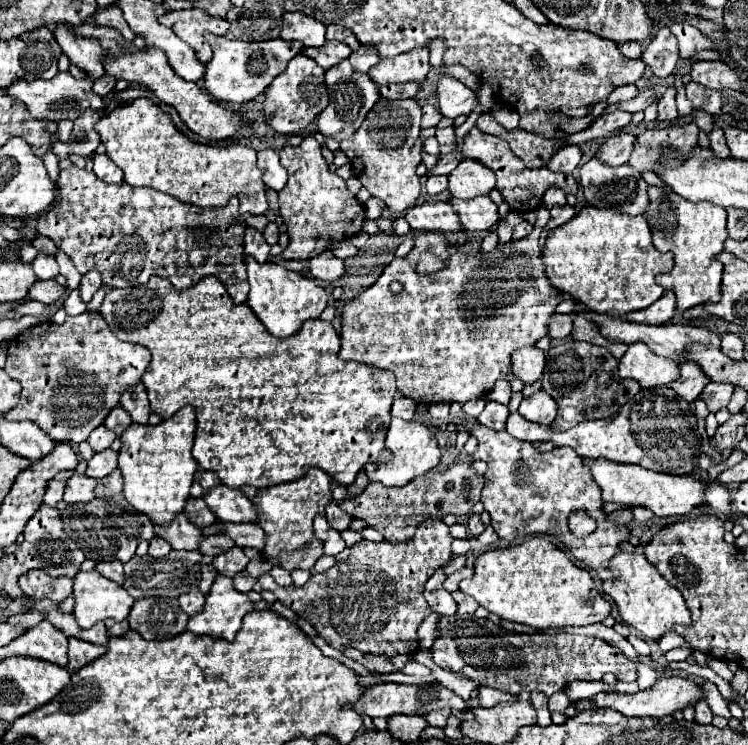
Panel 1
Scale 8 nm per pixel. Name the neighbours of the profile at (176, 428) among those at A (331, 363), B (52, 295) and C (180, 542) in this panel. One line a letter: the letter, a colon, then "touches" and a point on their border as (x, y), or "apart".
A: touches (195, 429)
B: apart
C: touches (170, 524)

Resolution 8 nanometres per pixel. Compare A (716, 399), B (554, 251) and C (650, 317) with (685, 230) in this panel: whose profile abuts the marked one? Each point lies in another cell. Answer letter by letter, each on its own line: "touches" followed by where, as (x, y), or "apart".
A: apart
B: touches (661, 252)
C: touches (675, 298)

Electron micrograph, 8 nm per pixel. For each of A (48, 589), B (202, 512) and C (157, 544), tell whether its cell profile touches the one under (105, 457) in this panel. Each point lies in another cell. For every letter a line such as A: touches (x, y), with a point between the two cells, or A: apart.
A: apart
B: apart
C: apart

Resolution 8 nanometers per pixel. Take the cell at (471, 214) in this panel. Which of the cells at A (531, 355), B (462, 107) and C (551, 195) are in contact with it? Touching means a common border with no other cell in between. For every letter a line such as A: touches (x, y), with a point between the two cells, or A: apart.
A: apart
B: apart
C: apart

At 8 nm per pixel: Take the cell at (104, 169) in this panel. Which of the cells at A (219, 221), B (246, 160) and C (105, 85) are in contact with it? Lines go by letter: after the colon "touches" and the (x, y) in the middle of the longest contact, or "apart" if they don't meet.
A: touches (105, 181)
B: touches (116, 165)
C: apart

